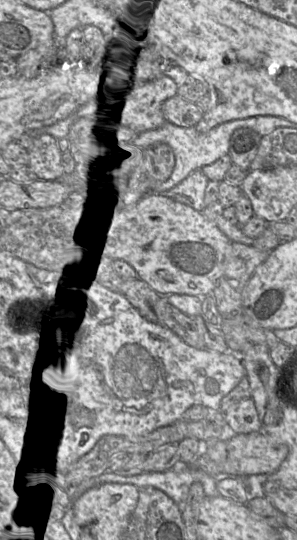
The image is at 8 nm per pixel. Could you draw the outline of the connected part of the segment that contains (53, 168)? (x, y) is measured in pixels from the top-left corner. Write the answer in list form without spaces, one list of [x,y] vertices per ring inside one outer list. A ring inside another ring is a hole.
[[[48,134],[37,136],[28,152],[28,166],[38,179],[56,180],[64,175],[62,153],[55,137]]]

